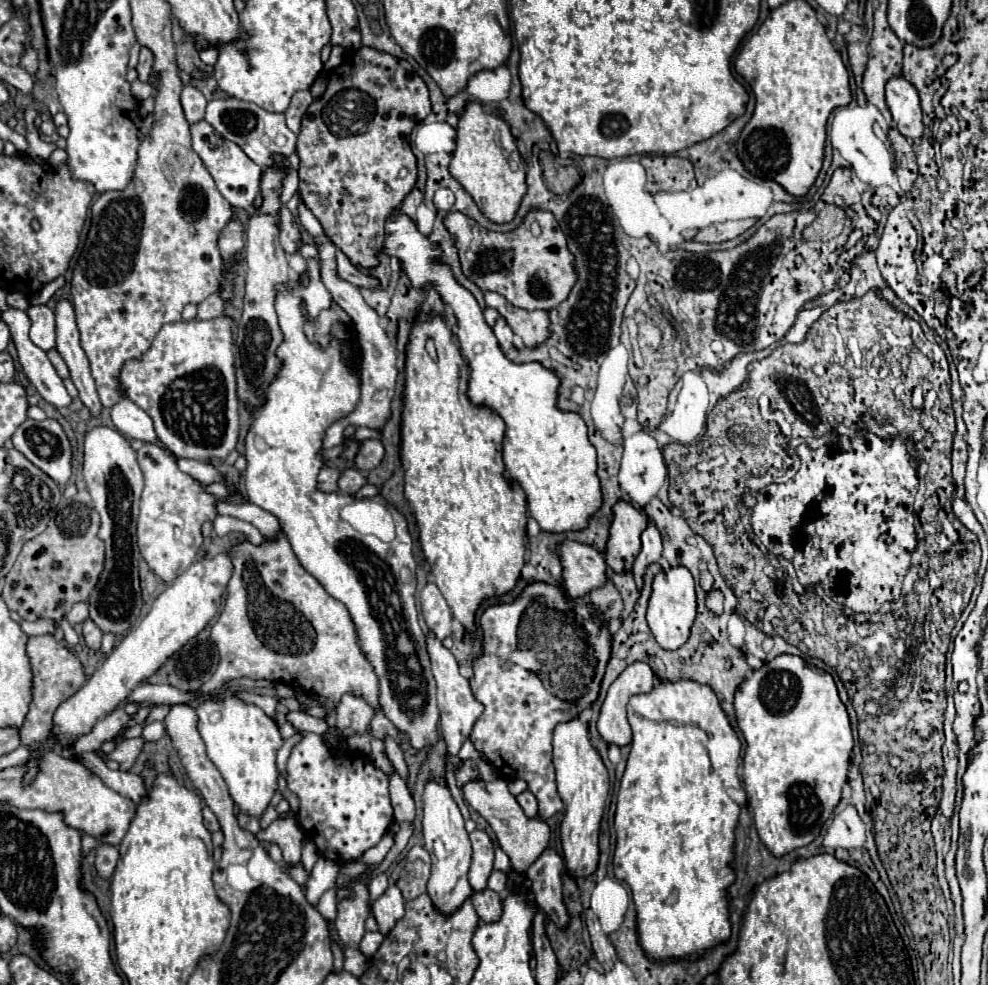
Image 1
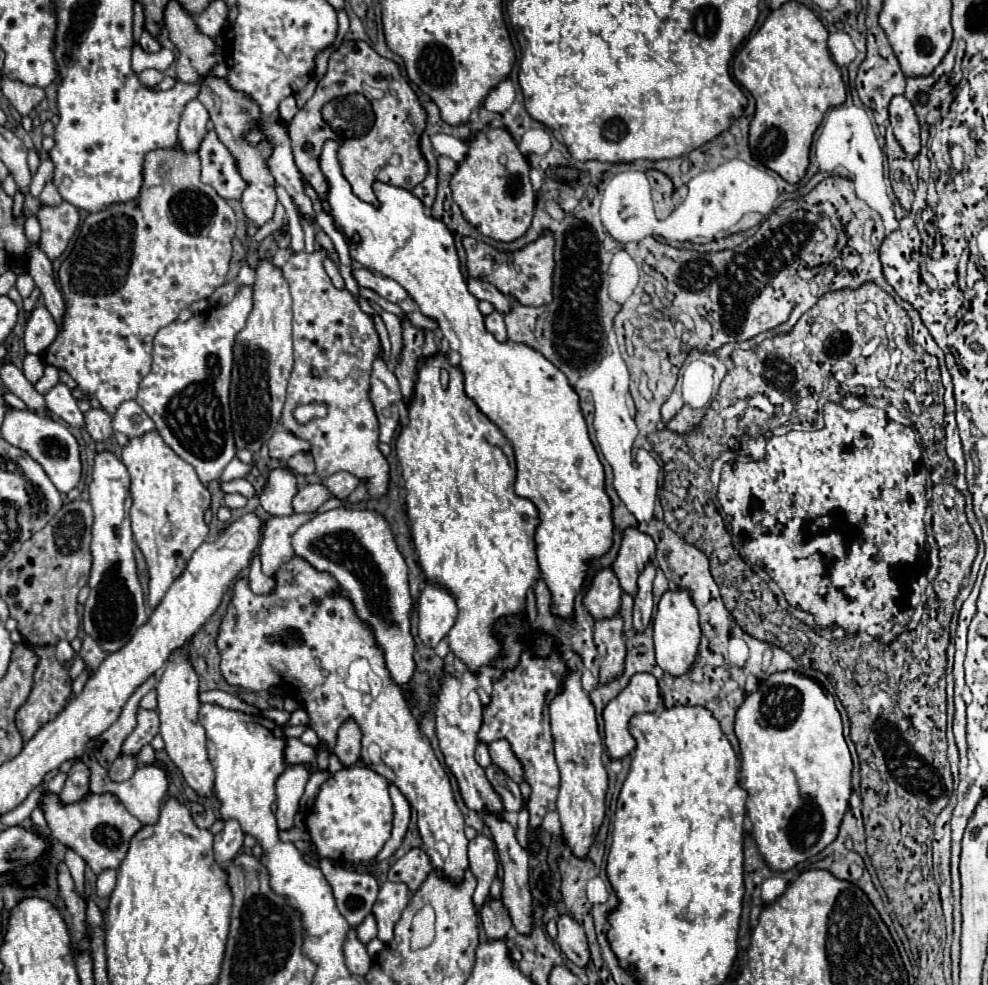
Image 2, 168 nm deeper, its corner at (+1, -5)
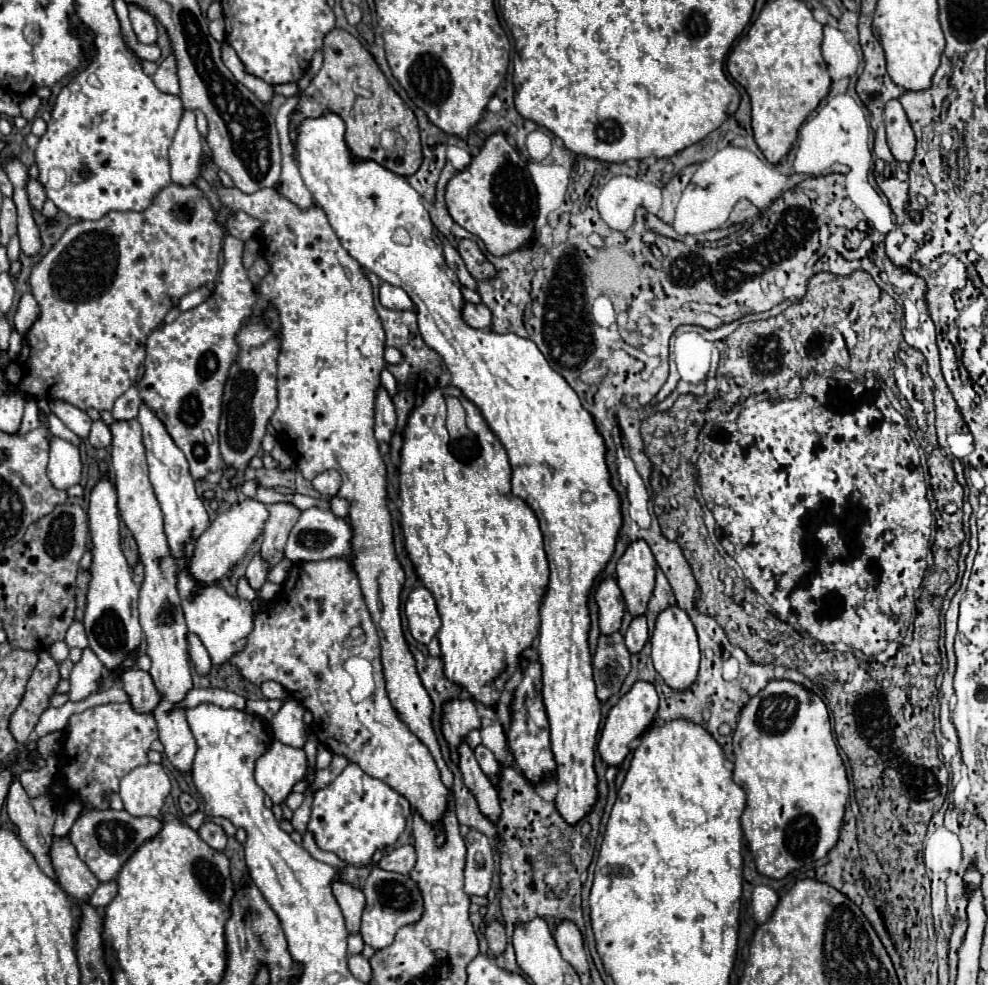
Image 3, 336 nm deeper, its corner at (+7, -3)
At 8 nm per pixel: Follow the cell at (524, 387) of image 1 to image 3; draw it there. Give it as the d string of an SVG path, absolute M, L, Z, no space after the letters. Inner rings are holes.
M327 114L321 118L307 118L297 130L297 156L301 178L311 192L315 204L327 214L341 246L355 258L365 270L377 274L381 280L403 288L415 304L417 324L421 336L429 348L433 348L451 372L451 384L457 386L483 414L489 428L497 434L507 450L513 468L513 494L529 504L541 522L545 540L545 554L549 562L549 584L541 604L539 626L539 662L543 666L543 704L551 726L551 750L557 762L557 812L567 824L583 820L597 802L597 774L595 774L595 744L601 720L601 702L595 696L595 682L591 670L591 654L587 646L589 610L587 596L597 574L605 568L615 550L615 540L621 528L621 502L617 492L609 484L609 470L605 464L603 438L595 428L593 416L581 406L575 390L559 376L541 356L535 342L517 334L497 334L493 330L477 330L465 324L461 308L465 298L457 274L445 264L441 252L443 244L421 196L409 186L407 178L397 176L377 162L355 160L343 140L345 124L339 116ZM405 228L411 242L397 244L393 232Z

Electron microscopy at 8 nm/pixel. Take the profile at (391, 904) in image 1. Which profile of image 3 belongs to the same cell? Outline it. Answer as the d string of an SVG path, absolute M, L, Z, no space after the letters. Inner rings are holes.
M373 868L363 892L367 896L367 904L365 904L363 918L361 918L361 936L363 936L365 944L373 946L375 950L387 948L393 942L395 932L401 926L417 922L423 914L421 892L409 876L403 876L397 872L385 872L381 868Z

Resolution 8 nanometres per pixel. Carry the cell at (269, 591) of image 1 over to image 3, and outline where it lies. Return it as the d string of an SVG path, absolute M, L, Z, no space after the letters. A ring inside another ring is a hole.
M339 558L321 562L297 562L291 566L289 576L281 584L281 590L275 594L275 598L265 604L269 606L255 612L255 626L253 632L247 636L245 648L239 654L233 654L229 662L239 670L241 678L251 684L259 686L267 680L279 682L289 696L293 696L313 714L311 728L319 744L329 748L333 754L347 756L349 762L357 764L365 774L389 784L395 792L405 796L413 812L417 812L423 820L429 820L429 824L437 826L437 846L445 844L445 832L441 832L441 816L445 816L445 808L449 808L449 788L441 784L441 776L429 748L425 748L425 744L421 744L421 740L417 740L417 736L409 732L407 724L391 706L385 690L379 636L365 606L357 574L349 568L345 560ZM349 656L363 656L375 668L375 694L371 694L363 702L353 702L353 698L349 696L349 690L355 686L353 676L343 670L343 662Z

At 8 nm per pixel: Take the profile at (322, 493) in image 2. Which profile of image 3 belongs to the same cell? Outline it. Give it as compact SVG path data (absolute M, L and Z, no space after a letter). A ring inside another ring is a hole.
M289 502L269 504L267 510L269 510L269 518L267 518L265 530L263 530L261 556L269 564L277 564L283 558L283 548L285 548L287 536L289 536L291 528L297 524L301 510Z

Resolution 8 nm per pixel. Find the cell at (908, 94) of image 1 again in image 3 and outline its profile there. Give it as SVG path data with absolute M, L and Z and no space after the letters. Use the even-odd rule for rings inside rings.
M889 100L885 104L885 128L887 128L887 144L893 156L899 162L911 162L915 154L915 134L905 116L905 110L899 100Z

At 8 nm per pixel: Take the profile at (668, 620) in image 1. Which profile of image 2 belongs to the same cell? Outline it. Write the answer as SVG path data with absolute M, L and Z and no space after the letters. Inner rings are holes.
M669 590L663 594L657 612L653 616L653 640L655 640L655 656L657 664L669 672L671 676L683 676L691 670L697 660L697 648L701 642L701 628L695 604L691 602L689 590Z

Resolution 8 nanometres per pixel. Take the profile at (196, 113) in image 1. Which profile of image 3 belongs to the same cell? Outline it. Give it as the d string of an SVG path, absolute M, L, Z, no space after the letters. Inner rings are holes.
M185 110L173 144L169 148L171 160L171 180L175 184L187 186L193 184L199 176L199 160L201 160L201 134L195 124L195 112Z

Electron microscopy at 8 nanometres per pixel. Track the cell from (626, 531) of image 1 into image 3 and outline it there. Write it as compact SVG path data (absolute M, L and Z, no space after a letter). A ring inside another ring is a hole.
M635 540L629 544L625 554L619 558L615 572L631 616L645 614L655 586L655 558L647 542Z

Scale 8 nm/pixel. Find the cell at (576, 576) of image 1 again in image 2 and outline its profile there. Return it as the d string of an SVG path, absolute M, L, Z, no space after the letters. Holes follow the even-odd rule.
M603 568L595 574L591 588L583 598L583 604L597 620L613 618L619 614L621 594L623 594L623 590L619 586L617 576L611 570Z

